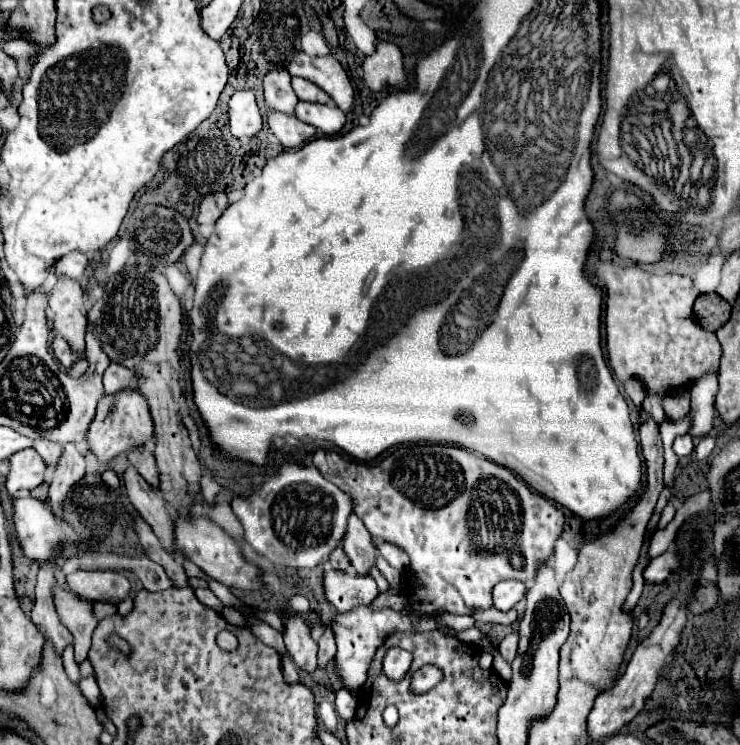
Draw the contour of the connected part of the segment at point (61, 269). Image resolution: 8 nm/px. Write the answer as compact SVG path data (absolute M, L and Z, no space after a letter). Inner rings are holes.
M71 251L69 255L65 255L65 259L59 259L57 261L57 269L55 269L55 277L59 273L67 275L67 277L83 277L85 273L85 267L89 265L89 259L87 255L81 255L81 251Z

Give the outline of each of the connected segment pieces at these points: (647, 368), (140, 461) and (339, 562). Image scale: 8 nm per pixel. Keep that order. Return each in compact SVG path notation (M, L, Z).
M599 261L595 275L607 289L607 311L605 311L605 331L607 331L607 355L609 363L623 383L625 379L639 379L649 391L659 391L665 387L681 387L699 379L707 371L719 369L721 345L715 333L701 329L693 321L693 303L699 295L691 277L683 275L653 275L639 267L621 267L619 263Z
M129 451L129 463L133 463L139 471L139 475L153 487L159 487L159 473L157 473L157 461L151 451Z
M337 547L337 549L329 555L329 561L331 561L331 567L333 567L333 569L351 571L351 561L349 561L349 557L345 555L345 551L343 551L341 547Z

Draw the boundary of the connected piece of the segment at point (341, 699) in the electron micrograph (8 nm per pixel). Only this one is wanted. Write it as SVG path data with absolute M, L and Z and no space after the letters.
M345 689L336 693L335 708L341 718L351 721L357 711L357 700Z

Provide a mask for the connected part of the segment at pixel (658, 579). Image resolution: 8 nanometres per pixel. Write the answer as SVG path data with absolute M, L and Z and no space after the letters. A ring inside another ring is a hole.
M665 551L663 555L655 557L649 561L649 565L643 569L643 579L645 583L651 583L651 585L659 585L663 583L673 571L677 571L681 565L681 559L675 555L675 553L669 553Z

